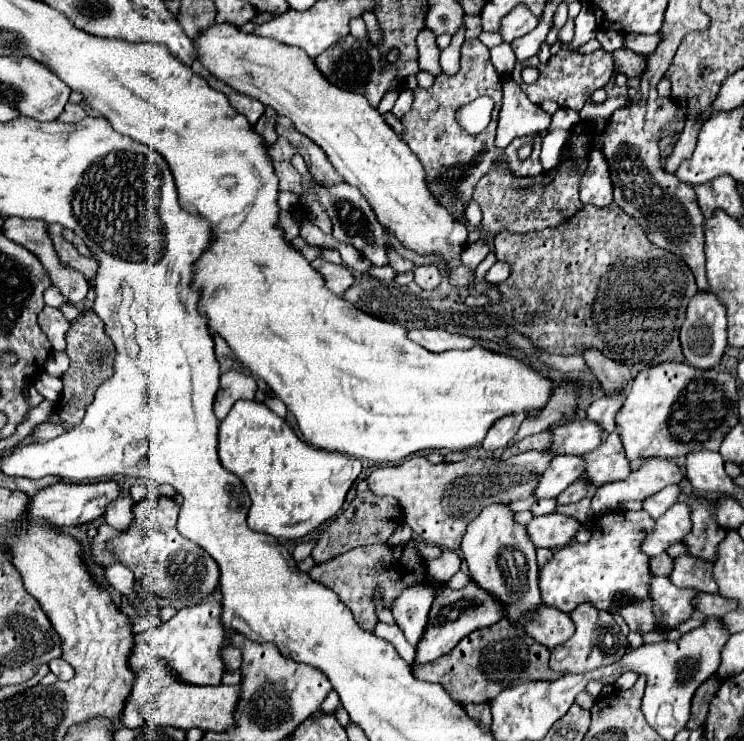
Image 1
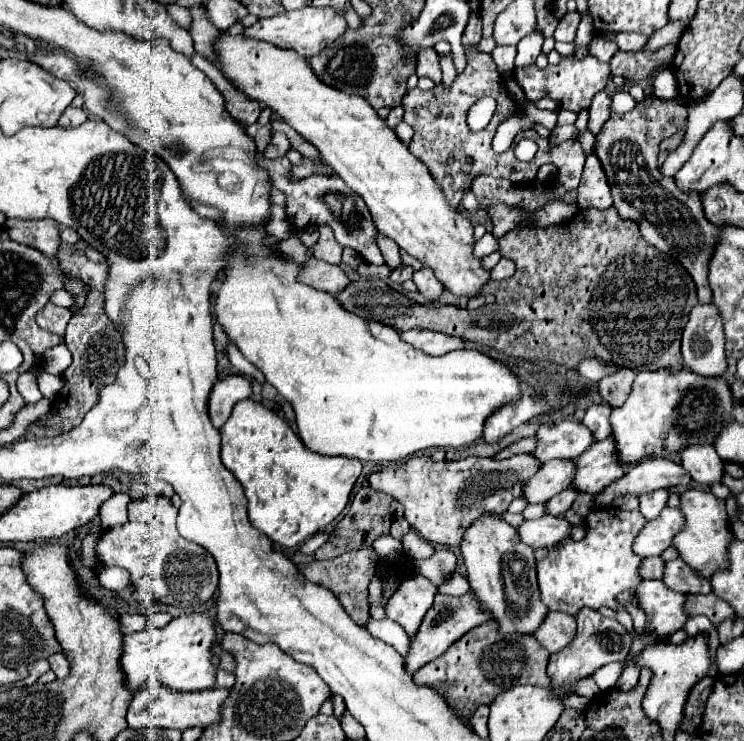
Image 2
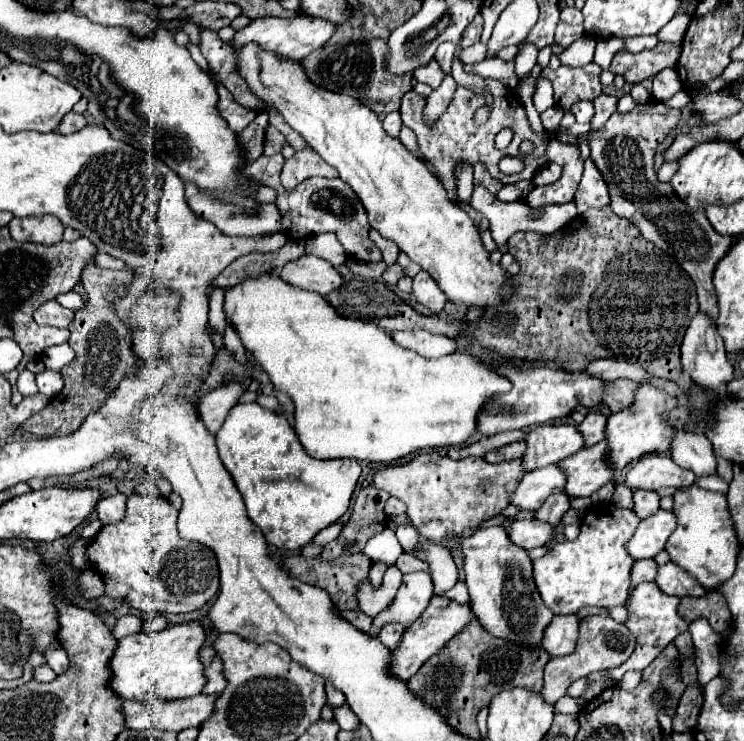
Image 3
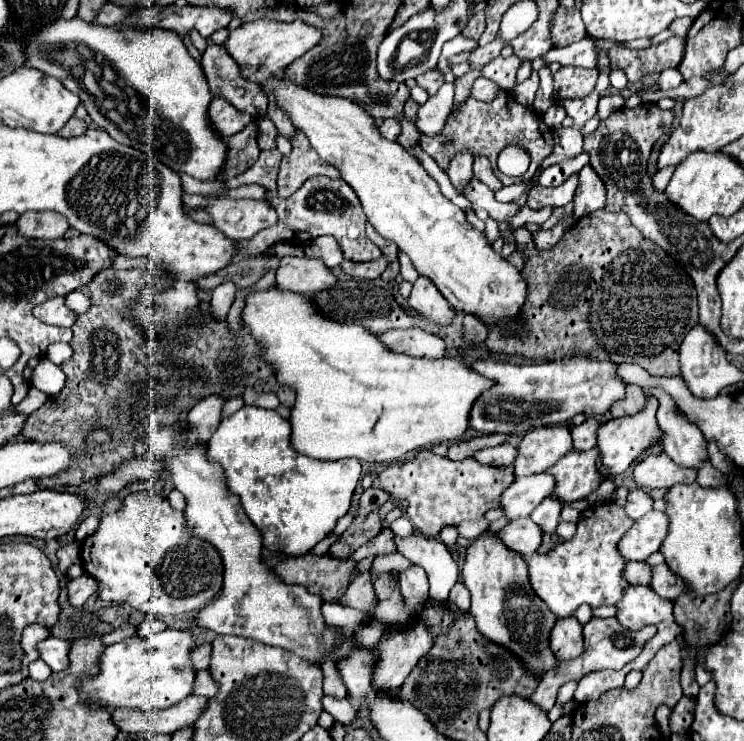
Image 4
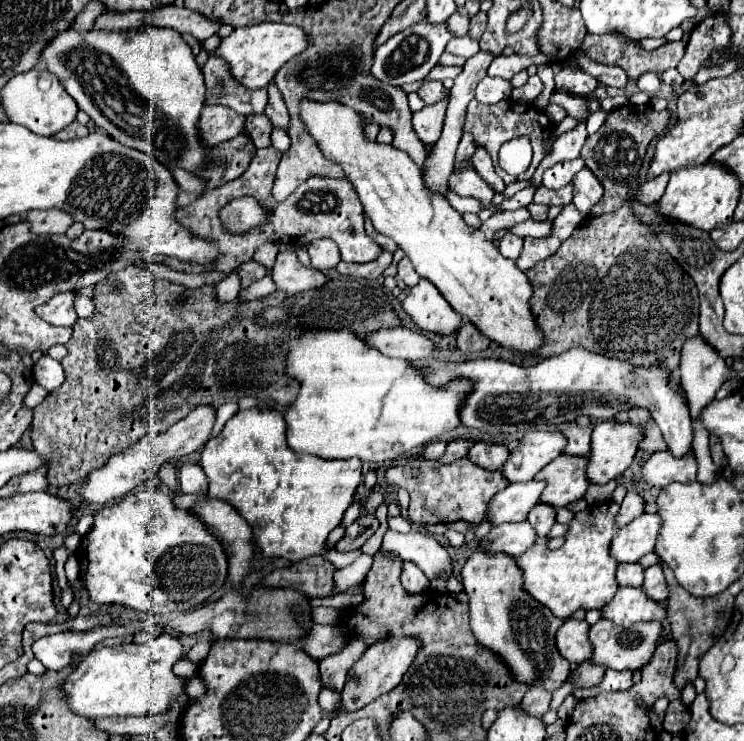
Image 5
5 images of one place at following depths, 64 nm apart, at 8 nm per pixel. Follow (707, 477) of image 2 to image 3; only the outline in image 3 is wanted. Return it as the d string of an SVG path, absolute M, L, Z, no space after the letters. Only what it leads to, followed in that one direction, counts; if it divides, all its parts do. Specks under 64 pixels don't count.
M678 430L670 452L672 452L672 460L682 468L692 470L696 478L716 474L716 454L706 436Z

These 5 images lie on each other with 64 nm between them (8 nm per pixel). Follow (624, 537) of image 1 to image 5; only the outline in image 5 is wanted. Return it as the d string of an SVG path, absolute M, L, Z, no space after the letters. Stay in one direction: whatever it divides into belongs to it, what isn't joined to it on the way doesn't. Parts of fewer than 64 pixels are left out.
M612 500L600 506L588 506L586 510L576 512L574 520L570 522L566 542L558 550L548 550L546 540L538 538L536 544L516 560L524 570L524 588L536 600L548 606L554 616L570 618L578 608L602 608L612 600L612 596L616 596L620 588L616 584L618 562L608 554L612 536L616 536L616 530L620 530L616 516L618 504Z

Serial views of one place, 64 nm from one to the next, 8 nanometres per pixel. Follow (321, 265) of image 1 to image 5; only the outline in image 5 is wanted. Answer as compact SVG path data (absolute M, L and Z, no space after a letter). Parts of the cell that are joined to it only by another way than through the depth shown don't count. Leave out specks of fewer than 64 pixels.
M280 244L280 252L274 264L272 278L278 286L278 290L296 294L296 292L308 292L308 288L320 288L324 280L330 280L324 272L320 272L314 266L304 266L296 258L290 244Z

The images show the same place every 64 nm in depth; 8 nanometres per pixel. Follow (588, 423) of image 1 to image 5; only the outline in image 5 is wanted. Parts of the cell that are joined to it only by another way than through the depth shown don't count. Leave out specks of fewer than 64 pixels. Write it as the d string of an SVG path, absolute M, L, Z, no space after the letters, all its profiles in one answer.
M528 432L520 440L518 448L512 450L502 472L510 482L532 480L546 464L556 460L564 452L566 436L562 432Z

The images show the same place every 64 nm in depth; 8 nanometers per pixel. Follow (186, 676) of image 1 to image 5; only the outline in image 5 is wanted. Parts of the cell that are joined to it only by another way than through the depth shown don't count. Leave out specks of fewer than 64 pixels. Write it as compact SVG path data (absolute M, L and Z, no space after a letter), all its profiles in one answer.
M166 632L146 644L122 642L112 648L96 648L66 678L62 688L68 696L70 708L86 718L160 714L170 710L172 702L186 694L188 678L170 670L180 658L182 642Z

